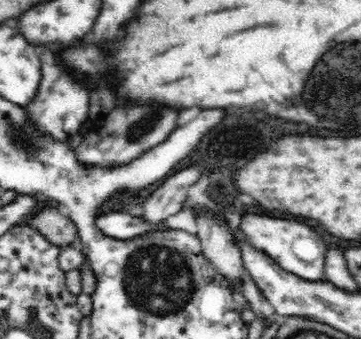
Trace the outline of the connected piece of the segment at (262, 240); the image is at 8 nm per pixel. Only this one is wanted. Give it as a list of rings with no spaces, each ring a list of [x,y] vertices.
[[[246,214],[240,220],[240,224],[242,232],[249,238],[249,243],[266,252],[285,271],[315,283],[326,280],[324,256],[328,252],[328,244],[324,244],[322,236],[316,234],[310,226],[294,220],[268,218],[268,216],[256,216],[256,214]]]

